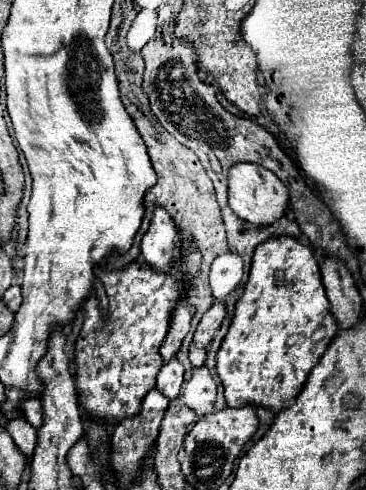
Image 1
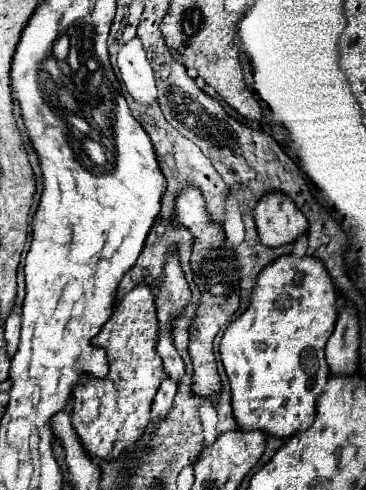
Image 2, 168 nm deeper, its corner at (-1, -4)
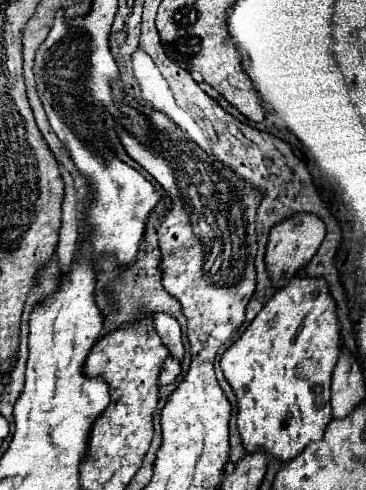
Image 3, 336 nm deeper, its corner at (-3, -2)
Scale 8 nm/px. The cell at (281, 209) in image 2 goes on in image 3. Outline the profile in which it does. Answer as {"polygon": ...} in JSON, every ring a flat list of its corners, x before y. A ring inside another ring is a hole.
{"polygon":[[296,214,294,218,290,218,288,222,280,222,280,226,276,226,276,230,272,230,264,262,266,262,266,270,272,280,272,286,276,290,284,288,312,260,312,256,316,254,316,250,320,248,322,240,324,240,324,236,326,236,324,222,312,214]]}

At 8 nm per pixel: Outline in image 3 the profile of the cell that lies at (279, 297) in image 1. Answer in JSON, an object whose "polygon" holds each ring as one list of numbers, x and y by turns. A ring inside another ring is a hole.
{"polygon":[[296,278,278,290,258,312,246,332,220,358,224,378,232,386,238,400,238,432,246,452,264,450,280,462,296,458,310,442,322,440,332,420,330,380,340,356,340,326,336,304,328,292,328,284,320,278]]}

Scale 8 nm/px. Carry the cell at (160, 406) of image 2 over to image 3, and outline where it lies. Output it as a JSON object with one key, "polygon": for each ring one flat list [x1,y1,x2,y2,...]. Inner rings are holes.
{"polygon":[[168,356,162,362,162,370,160,370,160,386,166,386,170,382,174,382,174,378,180,374,180,362,174,356]]}

